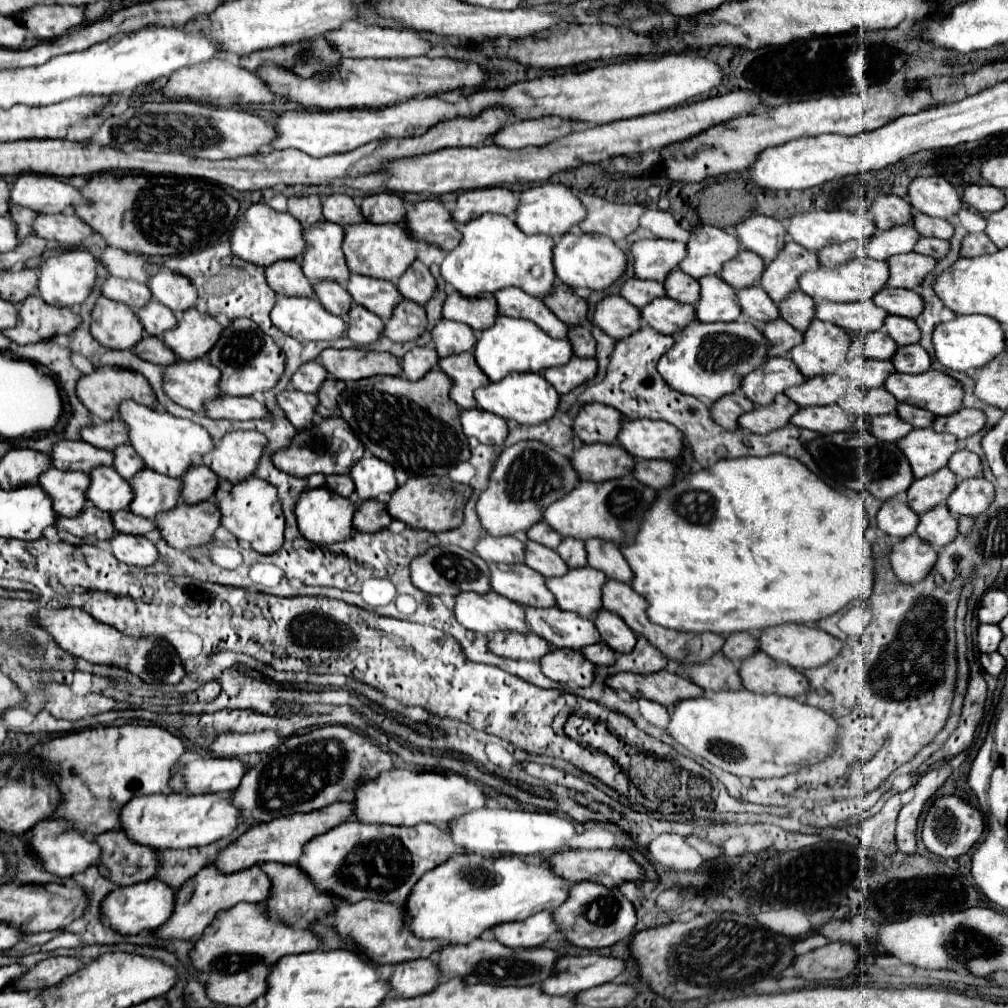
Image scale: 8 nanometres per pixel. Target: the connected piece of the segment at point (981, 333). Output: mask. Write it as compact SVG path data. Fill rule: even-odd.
M956 316L954 320L940 324L934 330L934 350L936 350L936 360L956 372L974 372L976 368L984 368L1004 352L1004 328L1002 324L996 324L996 320L988 316Z

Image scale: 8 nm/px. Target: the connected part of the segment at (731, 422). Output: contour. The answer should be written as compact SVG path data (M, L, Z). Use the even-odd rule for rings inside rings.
M734 392L734 394L728 394L720 400L716 400L712 404L712 416L714 420L724 428L724 430L738 430L738 418L750 410L754 410L754 404L744 396L744 392Z

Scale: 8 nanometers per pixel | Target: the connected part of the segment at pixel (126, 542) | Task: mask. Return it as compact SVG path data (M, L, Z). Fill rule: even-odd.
M116 534L110 540L110 550L114 556L130 566L148 568L156 564L158 550L154 542L150 542L146 536L128 536L128 534Z

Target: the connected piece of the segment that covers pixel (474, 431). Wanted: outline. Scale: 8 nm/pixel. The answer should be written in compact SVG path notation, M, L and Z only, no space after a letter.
M464 410L462 428L466 436L476 436L482 444L502 444L508 436L508 422L492 412L484 410Z

